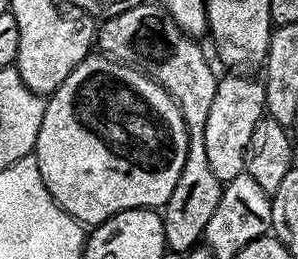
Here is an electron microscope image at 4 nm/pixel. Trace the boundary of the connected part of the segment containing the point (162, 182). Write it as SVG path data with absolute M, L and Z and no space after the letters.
M93 52L83 58L78 64L78 68L74 68L74 72L70 72L70 76L66 76L66 80L62 80L60 87L47 99L42 116L42 128L38 132L34 153L38 160L38 168L42 172L42 180L50 192L50 196L54 196L57 204L71 218L78 219L85 227L95 228L118 212L164 207L170 200L170 192L174 192L174 184L178 184L178 176L182 176L182 164L186 164L188 129L182 120L182 112L178 108L178 104L170 96L170 92L166 92L166 88L162 88L162 84L158 84L149 74L143 74L141 70L137 70L135 66L129 66L123 60Z

